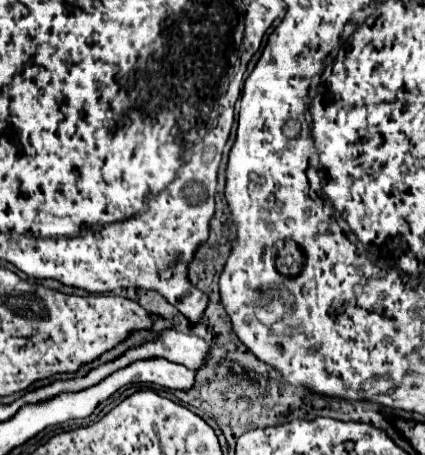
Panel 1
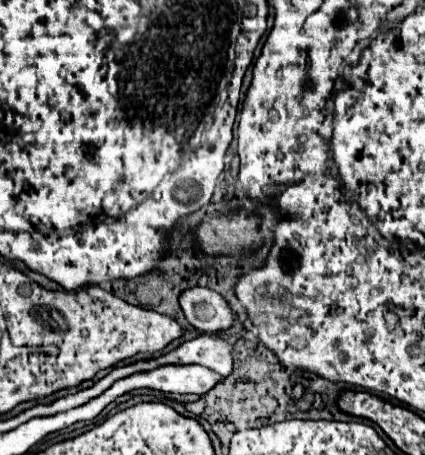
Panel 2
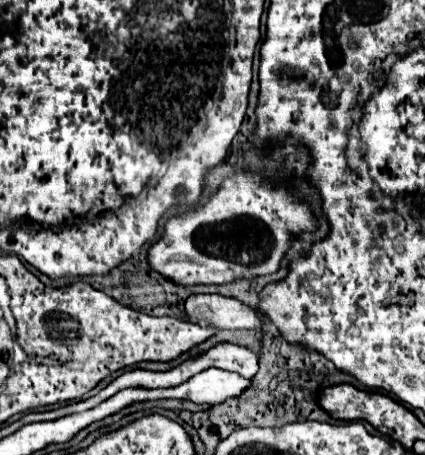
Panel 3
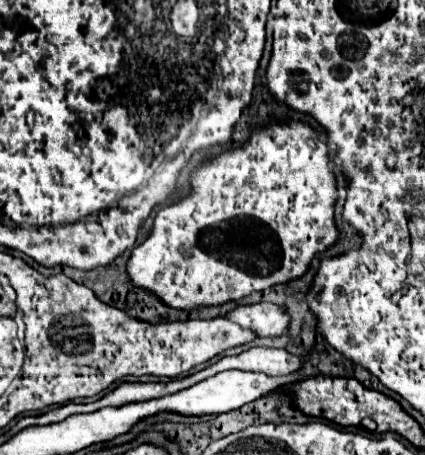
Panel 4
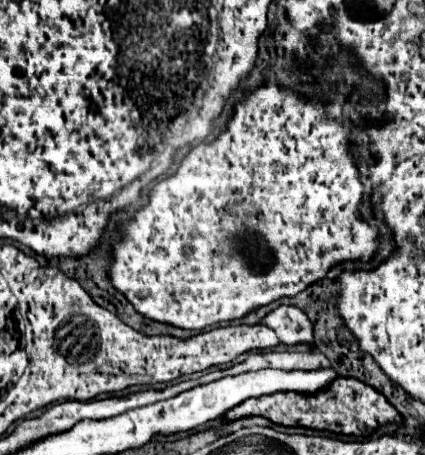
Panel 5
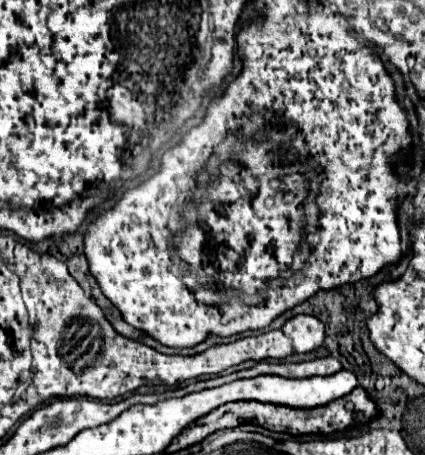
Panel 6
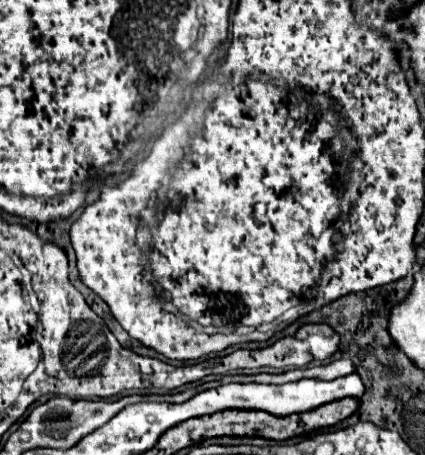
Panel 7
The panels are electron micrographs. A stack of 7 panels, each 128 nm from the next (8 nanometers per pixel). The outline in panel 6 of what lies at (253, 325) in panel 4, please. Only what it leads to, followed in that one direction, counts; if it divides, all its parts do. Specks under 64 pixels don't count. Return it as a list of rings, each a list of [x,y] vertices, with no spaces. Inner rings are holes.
[[[298,314],[282,324],[282,332],[290,338],[296,352],[310,352],[324,342],[324,324],[308,314]]]

